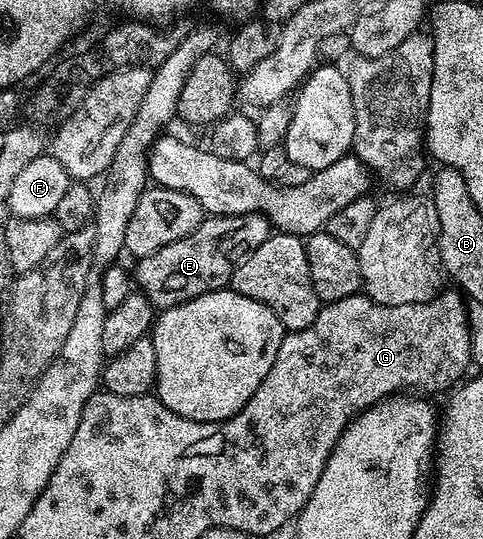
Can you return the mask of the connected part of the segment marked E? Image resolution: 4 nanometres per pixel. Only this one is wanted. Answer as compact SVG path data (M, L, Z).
M217 214L205 217L202 225L190 236L182 236L182 240L174 240L174 244L166 244L166 248L158 248L150 256L139 259L135 263L134 282L142 293L148 297L157 311L169 310L183 302L194 300L212 290L223 290L231 283L234 268L239 264L244 255L254 252L258 244L262 244L270 233L270 223L262 214Z

